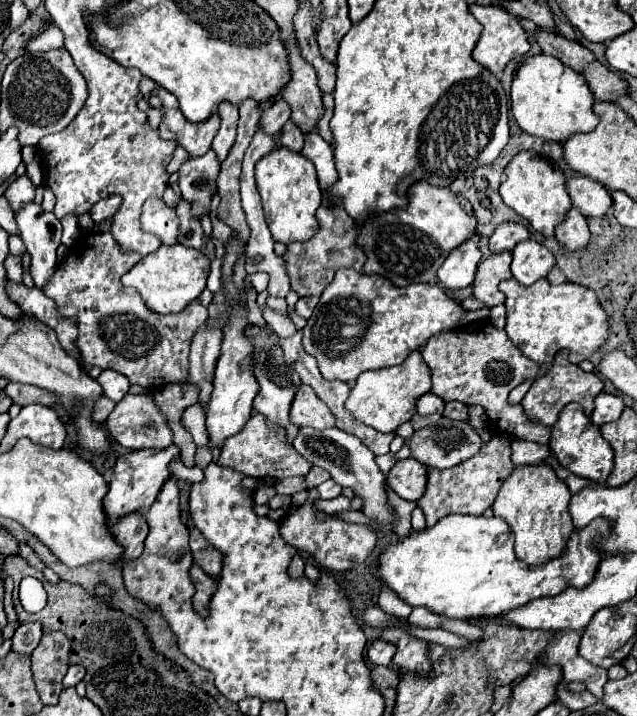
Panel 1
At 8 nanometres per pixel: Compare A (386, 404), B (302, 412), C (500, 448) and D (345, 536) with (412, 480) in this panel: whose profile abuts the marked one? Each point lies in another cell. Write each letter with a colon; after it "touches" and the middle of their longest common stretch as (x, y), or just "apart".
A: apart
B: apart
C: touches (425, 486)
D: apart

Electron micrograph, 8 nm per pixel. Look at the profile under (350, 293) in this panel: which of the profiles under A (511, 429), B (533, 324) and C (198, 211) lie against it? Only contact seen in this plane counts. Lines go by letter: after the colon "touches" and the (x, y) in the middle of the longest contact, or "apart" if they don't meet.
A: touches (434, 335)
B: apart
C: apart

